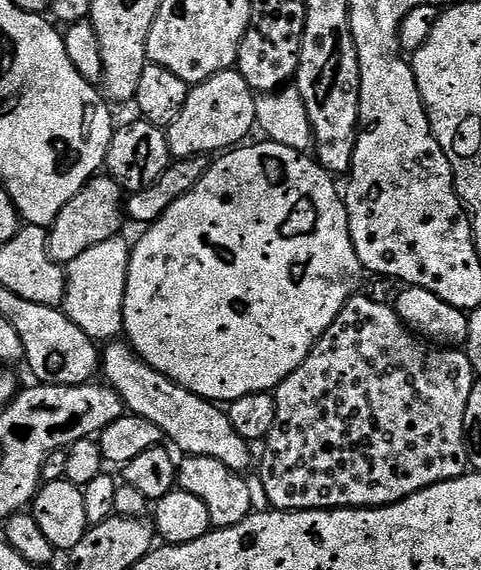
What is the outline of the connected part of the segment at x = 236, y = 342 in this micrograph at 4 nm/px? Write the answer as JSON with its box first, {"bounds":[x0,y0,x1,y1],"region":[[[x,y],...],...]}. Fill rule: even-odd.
{"bounds":[123,141,365,405],"region":[[[262,141],[252,147],[240,145],[220,154],[203,174],[201,181],[189,189],[156,223],[150,224],[139,240],[134,240],[125,305],[123,306],[123,335],[132,351],[144,359],[157,373],[169,377],[177,385],[189,389],[202,399],[209,399],[216,405],[229,405],[235,399],[258,391],[274,392],[275,388],[288,379],[315,348],[320,337],[333,325],[348,299],[360,290],[359,278],[365,275],[361,261],[353,249],[353,237],[349,229],[347,204],[344,196],[335,188],[336,180],[310,154],[285,145]]]}

